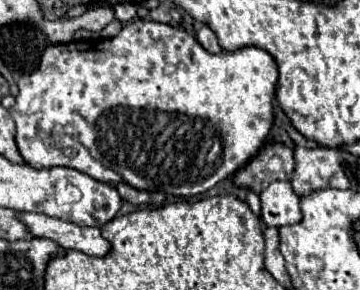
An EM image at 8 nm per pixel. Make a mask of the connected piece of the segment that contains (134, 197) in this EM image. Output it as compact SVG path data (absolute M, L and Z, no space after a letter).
M117 183L115 189L119 191L119 195L121 195L123 199L127 199L127 201L133 203L133 205L147 205L147 203L151 201L151 193L149 193L149 191L135 189L135 187L127 185L127 183Z

